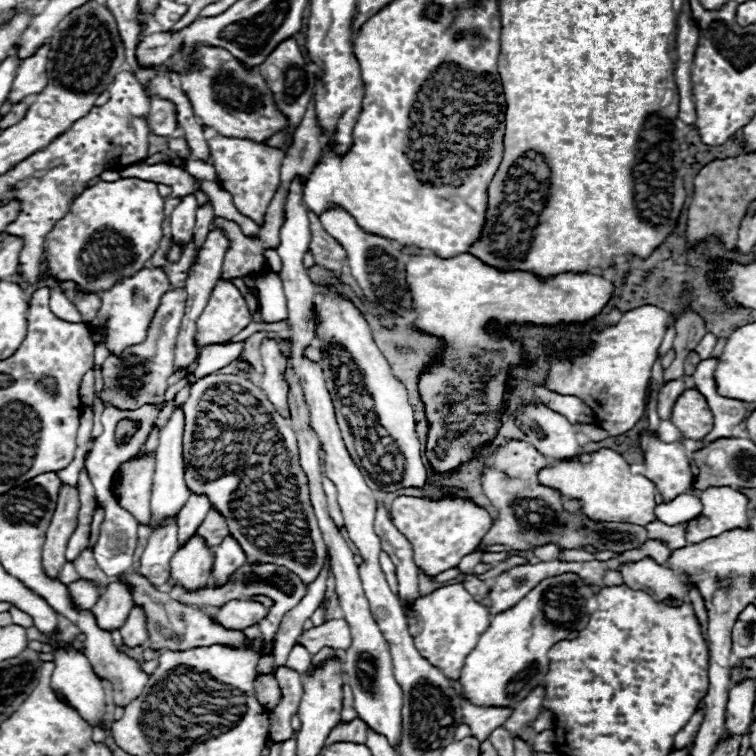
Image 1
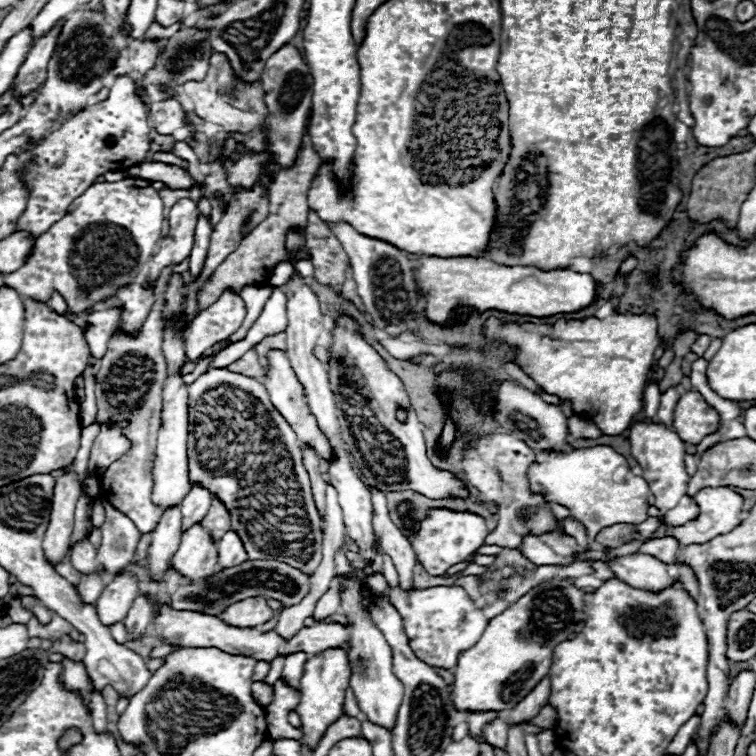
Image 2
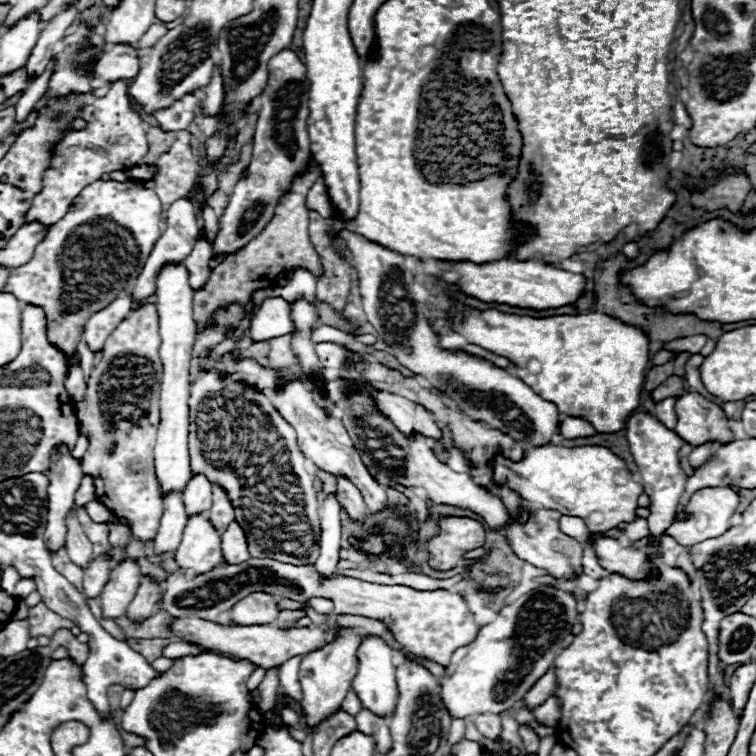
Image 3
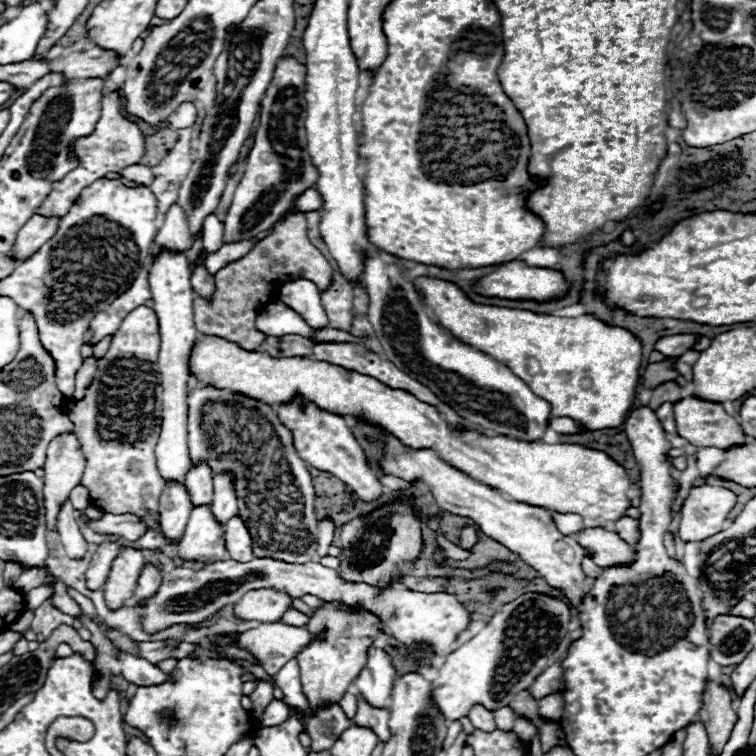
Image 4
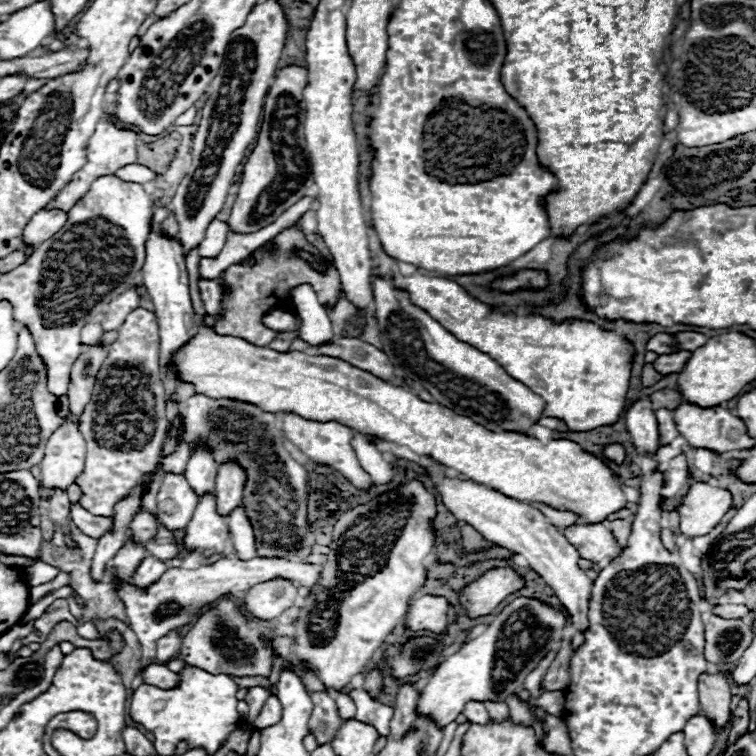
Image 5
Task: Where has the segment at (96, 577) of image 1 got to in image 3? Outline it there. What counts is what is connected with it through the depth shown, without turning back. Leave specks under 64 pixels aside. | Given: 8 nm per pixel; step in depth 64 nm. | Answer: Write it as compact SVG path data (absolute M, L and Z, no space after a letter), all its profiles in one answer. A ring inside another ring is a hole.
M70 510L66 514L66 542L64 542L64 548L68 552L68 558L74 564L80 564L82 568L86 568L92 562L92 544L84 536L74 510Z

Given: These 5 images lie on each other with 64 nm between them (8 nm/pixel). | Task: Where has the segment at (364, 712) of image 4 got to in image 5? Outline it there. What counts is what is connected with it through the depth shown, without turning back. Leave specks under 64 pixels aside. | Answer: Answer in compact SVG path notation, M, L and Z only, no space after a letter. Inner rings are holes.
M352 688L348 696L352 696L356 704L356 720L364 720L366 724L372 724L382 736L390 734L390 720L394 716L392 706L380 700L372 700L372 696L362 688Z

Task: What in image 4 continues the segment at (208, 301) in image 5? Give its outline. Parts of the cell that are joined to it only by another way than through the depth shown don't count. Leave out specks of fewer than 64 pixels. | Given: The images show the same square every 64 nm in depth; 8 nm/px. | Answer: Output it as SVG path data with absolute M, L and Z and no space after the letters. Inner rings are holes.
M200 254L200 258L198 258L198 268L196 268L194 274L192 274L192 288L194 288L194 292L196 292L198 296L204 296L206 300L210 300L210 298L214 296L214 292L216 292L216 286L214 286L214 278L208 276L206 268L202 266L202 260L204 260L206 256L208 256L208 254Z

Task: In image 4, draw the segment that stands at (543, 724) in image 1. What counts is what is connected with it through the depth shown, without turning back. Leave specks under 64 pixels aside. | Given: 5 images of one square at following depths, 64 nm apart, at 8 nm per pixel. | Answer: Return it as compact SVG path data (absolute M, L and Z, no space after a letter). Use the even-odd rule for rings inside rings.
M548 694L548 696L538 700L540 716L550 718L550 720L560 720L562 718L562 706L564 706L564 698L560 694Z

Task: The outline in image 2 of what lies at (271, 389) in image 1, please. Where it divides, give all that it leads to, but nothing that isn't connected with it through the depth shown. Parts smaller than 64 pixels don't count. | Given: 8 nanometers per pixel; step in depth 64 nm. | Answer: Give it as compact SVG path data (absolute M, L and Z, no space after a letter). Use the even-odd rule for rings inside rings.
M270 350L268 360L270 360L270 366L268 366L268 374L266 374L266 378L264 378L264 386L266 386L268 394L270 394L272 404L274 404L276 410L288 420L288 424L292 424L292 428L296 430L300 442L302 442L304 446L312 448L320 460L330 462L330 460L334 458L334 452L332 452L330 440L328 440L326 434L318 428L316 416L314 416L314 414L310 412L310 408L308 408L306 394L304 394L304 386L302 386L300 380L296 378L296 374L294 374L290 362L286 360L286 354L282 354L280 350Z

